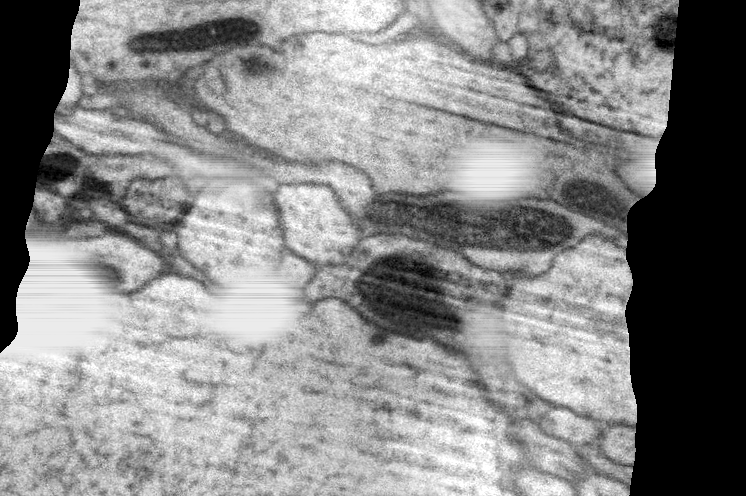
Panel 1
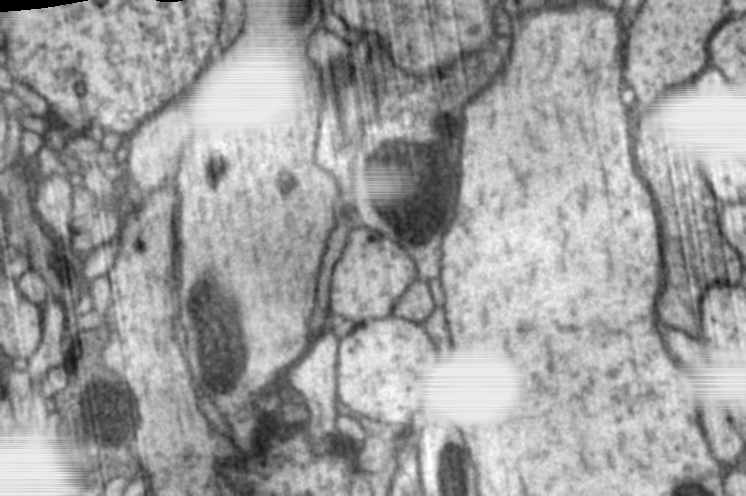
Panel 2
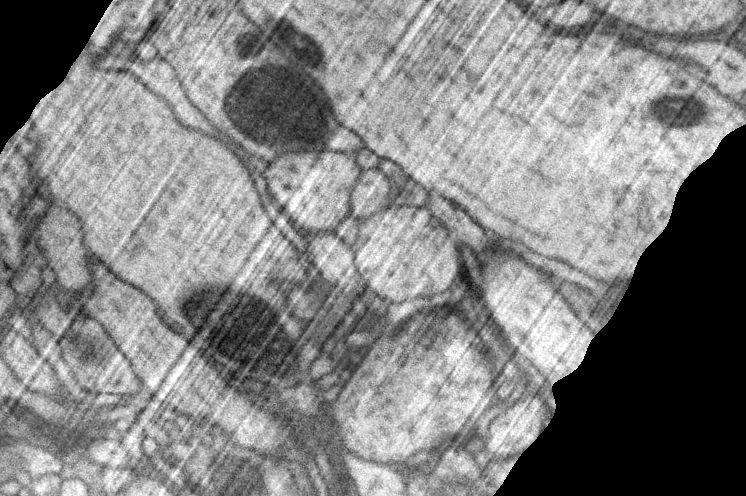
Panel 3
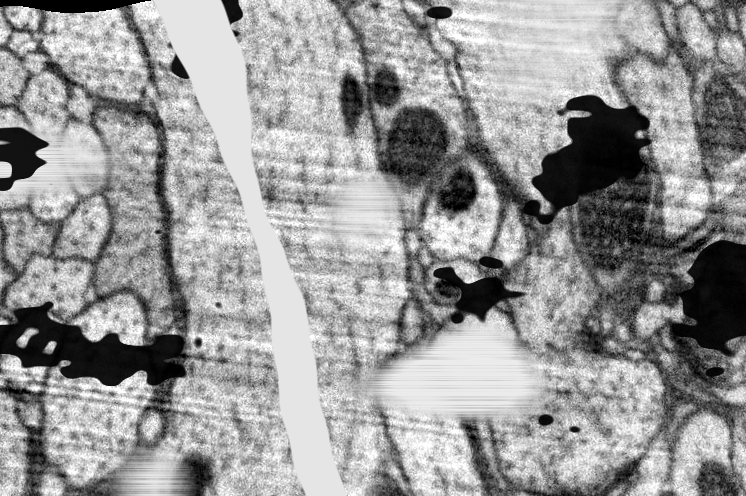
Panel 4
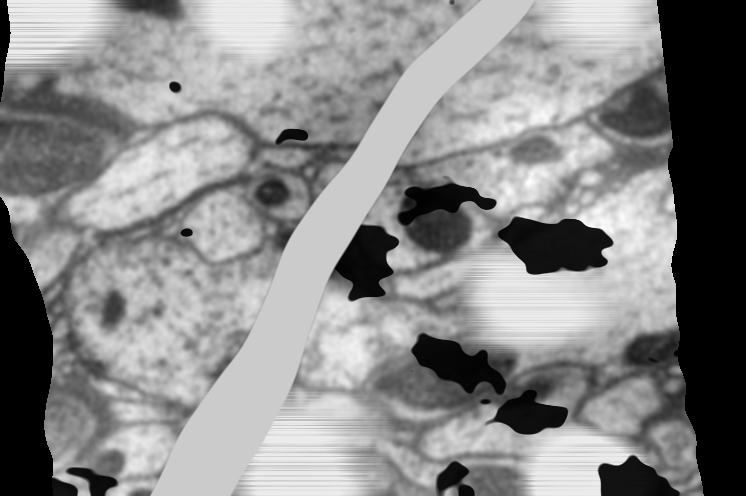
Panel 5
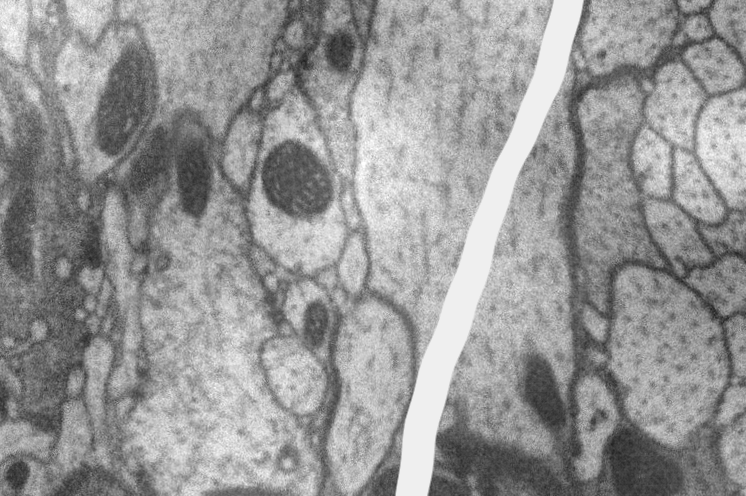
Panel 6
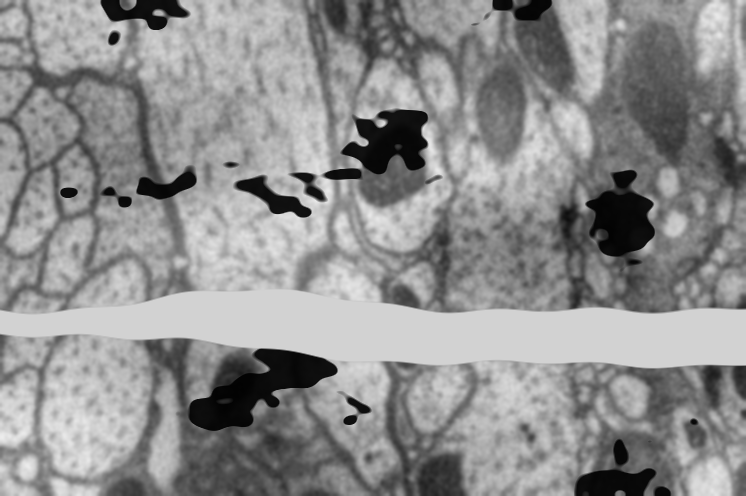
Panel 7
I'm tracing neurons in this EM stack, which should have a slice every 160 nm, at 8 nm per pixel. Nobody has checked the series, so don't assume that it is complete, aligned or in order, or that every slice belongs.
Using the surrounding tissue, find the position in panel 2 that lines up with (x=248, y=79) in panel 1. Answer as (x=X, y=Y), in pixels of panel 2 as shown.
(x=239, y=382)

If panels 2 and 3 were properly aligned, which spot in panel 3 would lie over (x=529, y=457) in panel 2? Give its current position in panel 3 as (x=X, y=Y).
(x=567, y=199)

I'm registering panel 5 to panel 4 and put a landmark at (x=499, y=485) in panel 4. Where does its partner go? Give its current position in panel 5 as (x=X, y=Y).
(x=90, y=258)

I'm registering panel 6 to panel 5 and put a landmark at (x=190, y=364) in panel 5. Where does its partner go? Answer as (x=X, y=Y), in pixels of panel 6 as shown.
(x=156, y=418)

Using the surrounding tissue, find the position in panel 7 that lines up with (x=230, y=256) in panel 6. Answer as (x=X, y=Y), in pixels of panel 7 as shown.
(x=473, y=233)

